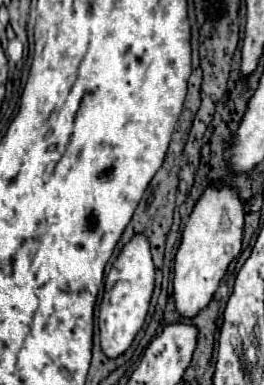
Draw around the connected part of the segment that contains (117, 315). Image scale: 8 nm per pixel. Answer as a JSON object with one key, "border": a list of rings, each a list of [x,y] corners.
{"border":[[[136,234],[120,250],[104,284],[104,296],[102,296],[100,314],[98,314],[98,328],[100,328],[100,344],[108,358],[116,358],[130,348],[134,336],[138,334],[138,330],[142,328],[146,320],[152,290],[154,290],[154,262],[150,254],[150,242],[144,234]]]}

